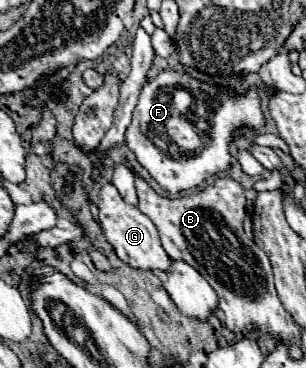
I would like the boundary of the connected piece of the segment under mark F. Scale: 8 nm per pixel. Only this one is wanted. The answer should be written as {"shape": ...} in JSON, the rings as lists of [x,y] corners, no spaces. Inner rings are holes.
{"shape":[[[165,69],[143,85],[133,111],[133,121],[125,131],[125,143],[163,191],[177,195],[195,189],[209,177],[231,167],[231,143],[235,141],[235,131],[259,131],[265,127],[261,91],[267,89],[271,87],[261,83],[259,87],[249,87],[249,91],[235,95],[227,93],[223,87],[219,91],[217,85],[209,85],[191,73]],[[171,143],[179,147],[179,157],[169,155]]]}

